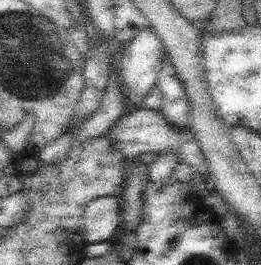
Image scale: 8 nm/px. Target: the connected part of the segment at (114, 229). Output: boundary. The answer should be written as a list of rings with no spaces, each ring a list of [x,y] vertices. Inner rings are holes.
[[[116,195],[92,200],[85,209],[83,234],[88,245],[116,238],[120,232],[121,199]]]

